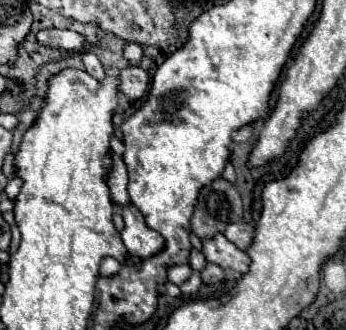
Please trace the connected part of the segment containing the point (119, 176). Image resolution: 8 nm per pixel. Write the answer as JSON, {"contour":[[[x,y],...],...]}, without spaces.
{"contour":[[[115,153],[113,155],[113,169],[109,173],[109,187],[111,187],[111,197],[113,197],[113,203],[117,205],[127,205],[129,203],[129,193],[127,193],[127,171],[125,171],[125,165],[123,165],[123,159]]]}

